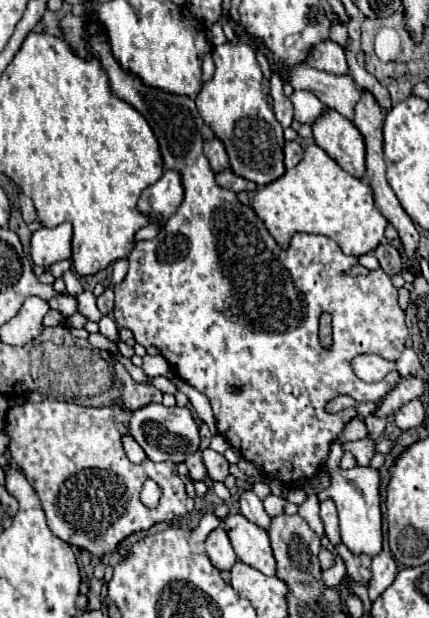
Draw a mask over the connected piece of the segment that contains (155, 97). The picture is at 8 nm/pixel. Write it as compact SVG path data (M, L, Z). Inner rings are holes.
M89 23L87 27L87 39L89 39L89 45L95 49L95 53L99 55L101 59L101 65L103 69L107 71L109 75L109 81L111 81L111 89L113 93L127 101L129 105L133 105L145 119L147 123L151 125L157 141L159 141L159 147L161 147L161 155L163 155L163 161L165 161L165 167L167 169L175 169L181 173L181 179L183 179L183 187L185 187L185 199L183 203L179 205L179 209L175 211L175 215L171 215L171 219L167 219L167 223L161 227L159 235L151 241L139 241L135 245L135 249L131 251L129 255L129 271L125 275L125 279L115 285L115 309L113 309L113 315L115 315L115 323L117 327L125 327L129 329L133 335L135 335L135 341L143 347L157 347L161 351L161 355L167 359L169 367L175 371L175 375L179 379L183 379L185 383L189 383L191 387L195 387L197 391L201 391L209 403L211 403L211 409L213 409L213 415L217 419L217 431L219 435L233 447L235 453L239 453L243 459L255 463L265 477L269 479L277 479L281 481L287 489L297 489L297 485L301 485L301 481L307 481L311 477L315 477L319 471L321 471L321 465L325 465L327 457L329 457L329 447L333 445L333 441L339 437L339 433L343 431L343 427L353 419L357 417L357 409L343 409L339 413L329 413L325 409L325 405L339 397L339 395L349 395L353 397L355 401L379 401L383 399L399 381L401 381L401 375L397 371L391 371L385 375L383 381L379 383L365 383L361 381L355 371L351 369L351 359L361 355L361 353L375 353L387 361L397 361L401 351L405 349L405 339L409 337L409 329L405 325L405 313L401 311L399 303L397 303L397 289L393 287L391 283L391 277L383 271L383 269L377 269L377 271L371 271L369 275L349 275L349 269L357 265L357 257L349 257L341 251L341 247L331 239L331 237L325 237L325 235L311 235L311 233L295 233L291 237L291 243L287 249L281 249L275 239L271 237L271 233L267 231L265 223L255 215L255 211L247 205L241 205L237 201L237 193L233 193L231 189L221 189L217 183L215 183L215 173L213 169L209 167L209 161L207 157L203 155L203 137L201 137L201 127L203 127L203 119L195 107L195 101L189 99L189 97L183 97L183 95L171 95L171 93L165 93L161 89L153 89L153 87L147 87L143 85L135 75L123 71L117 61L113 59L111 55L111 49L107 45L107 39L105 35L101 33L99 25L95 23ZM257 287L261 289L271 289L271 291L265 291L265 297L267 299L259 299L259 293L257 293ZM321 313L329 313L333 317L333 347L331 349L323 349L319 345L319 339L317 339L317 329L319 329L319 317Z

